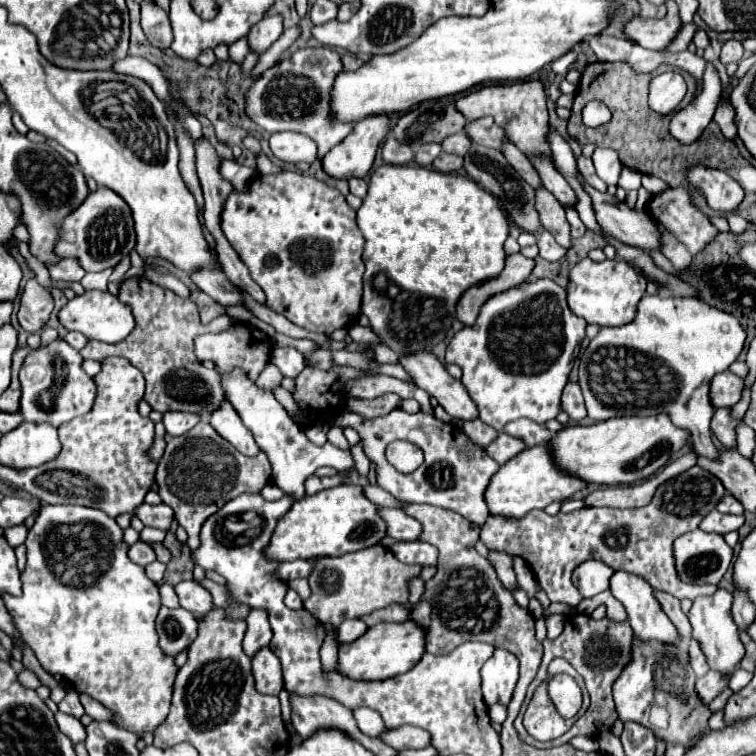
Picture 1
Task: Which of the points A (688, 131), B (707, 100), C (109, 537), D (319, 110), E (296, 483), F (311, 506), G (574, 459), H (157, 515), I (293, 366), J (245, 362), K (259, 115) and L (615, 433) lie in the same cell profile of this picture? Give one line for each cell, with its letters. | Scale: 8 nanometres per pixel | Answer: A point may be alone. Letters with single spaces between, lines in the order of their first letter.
A B
C
D K
E
F
G L
H
I
J

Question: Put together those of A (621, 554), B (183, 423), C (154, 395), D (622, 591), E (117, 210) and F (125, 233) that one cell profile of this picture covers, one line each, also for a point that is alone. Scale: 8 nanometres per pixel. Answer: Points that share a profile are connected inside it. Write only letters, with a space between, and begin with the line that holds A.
A
B
C
D
E F

